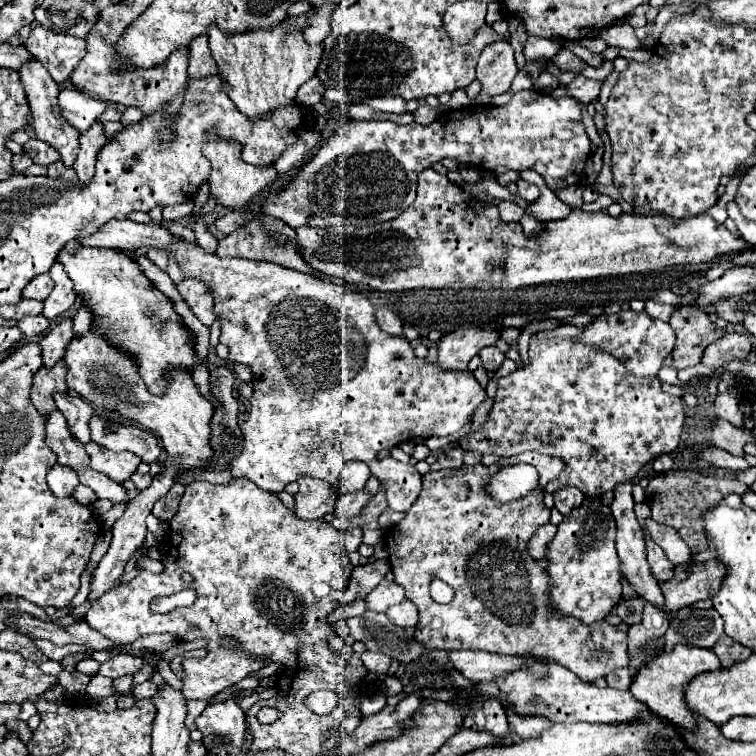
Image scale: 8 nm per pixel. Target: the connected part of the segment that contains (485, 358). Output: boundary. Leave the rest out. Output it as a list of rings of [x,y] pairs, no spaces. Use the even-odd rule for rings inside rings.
[[[488,346],[488,348],[482,348],[482,350],[480,350],[480,358],[482,358],[482,366],[484,366],[488,372],[496,372],[496,370],[502,366],[504,354],[502,354],[496,346]]]

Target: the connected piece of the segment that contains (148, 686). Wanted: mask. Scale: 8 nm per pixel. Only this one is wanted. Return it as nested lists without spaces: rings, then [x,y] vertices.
[[[146,680],[146,682],[138,684],[136,688],[132,688],[132,694],[134,694],[136,698],[152,698],[156,692],[158,692],[158,688],[156,688],[150,680]]]

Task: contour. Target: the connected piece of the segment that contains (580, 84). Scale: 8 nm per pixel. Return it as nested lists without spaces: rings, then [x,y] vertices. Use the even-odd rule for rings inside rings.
[[[576,76],[570,84],[566,84],[566,90],[568,90],[570,96],[574,96],[574,98],[578,98],[580,102],[588,104],[590,100],[598,98],[600,86],[602,86],[602,82],[598,82],[598,80],[588,80],[588,78],[584,78],[584,76]]]

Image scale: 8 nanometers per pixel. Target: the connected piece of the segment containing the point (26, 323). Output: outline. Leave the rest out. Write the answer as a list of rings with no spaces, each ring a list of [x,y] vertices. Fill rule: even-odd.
[[[36,314],[36,316],[24,316],[24,318],[18,320],[18,328],[20,328],[22,334],[28,336],[28,338],[42,334],[44,330],[48,330],[48,326],[50,326],[50,320],[48,320],[46,316],[42,316],[42,314]]]

